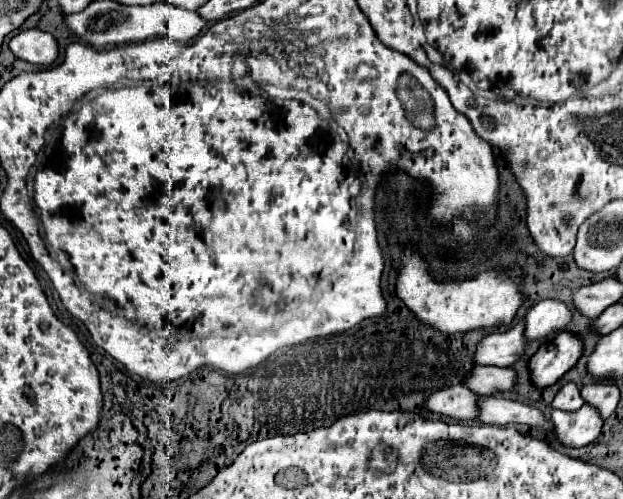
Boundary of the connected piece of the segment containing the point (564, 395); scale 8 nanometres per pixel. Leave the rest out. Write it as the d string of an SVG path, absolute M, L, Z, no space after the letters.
M565 384L565 386L557 392L555 400L551 402L551 408L559 408L559 410L565 410L565 412L575 412L575 410L579 410L581 406L583 406L583 400L581 400L579 388L577 388L575 384Z

